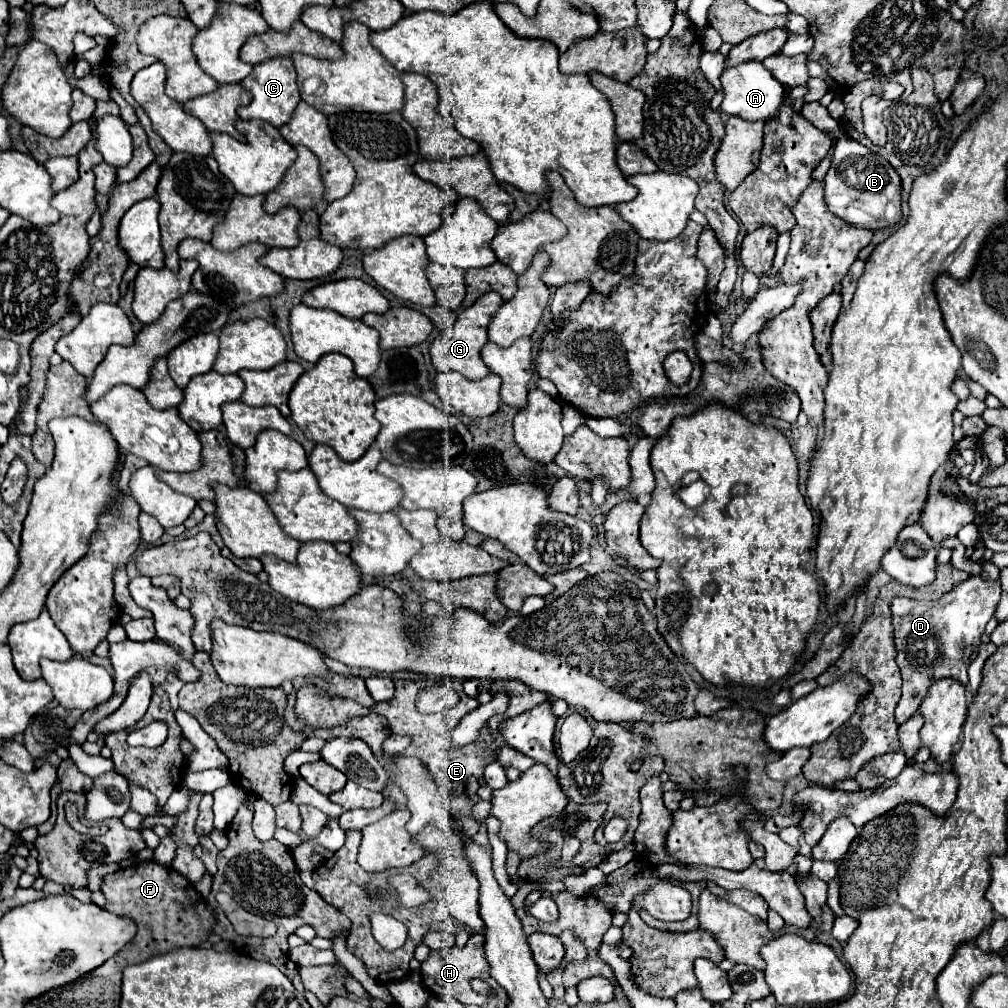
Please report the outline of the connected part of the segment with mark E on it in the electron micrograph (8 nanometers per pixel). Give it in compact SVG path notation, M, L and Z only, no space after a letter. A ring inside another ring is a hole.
M394 680L394 686L396 686L396 692L392 696L392 700L388 702L376 702L370 710L374 710L376 714L384 714L388 718L388 726L392 734L408 734L412 736L412 744L402 752L404 756L414 756L414 758L420 758L424 762L424 766L432 772L436 784L438 784L438 790L448 798L448 804L450 804L450 810L454 812L456 818L460 818L462 814L470 816L470 810L472 806L480 800L476 796L476 790L478 790L478 778L482 776L484 772L484 766L488 766L488 762L492 760L484 760L482 754L486 754L478 740L464 746L464 748L454 748L450 738L448 738L448 732L452 728L458 726L458 722L462 720L462 716L466 716L470 710L474 710L478 706L478 702L470 696L466 696L460 686L458 686L458 704L448 708L448 710L442 710L442 712L436 712L436 714L420 714L414 706L414 700L416 700L416 694L420 690L420 682L412 682L412 680ZM400 684L406 684L406 690L402 690Z

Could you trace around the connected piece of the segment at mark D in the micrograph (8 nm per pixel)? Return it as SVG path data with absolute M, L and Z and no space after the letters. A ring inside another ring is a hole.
M970 576L966 582L958 584L952 592L944 594L936 602L914 602L910 598L892 600L892 626L896 642L896 662L902 672L902 698L896 706L896 722L902 724L916 714L920 702L924 700L928 688L942 678L954 678L960 684L968 684L966 664L962 660L962 650L966 646L980 646L980 636L984 634L986 622L994 616L1000 602L1000 582L984 580L980 576Z

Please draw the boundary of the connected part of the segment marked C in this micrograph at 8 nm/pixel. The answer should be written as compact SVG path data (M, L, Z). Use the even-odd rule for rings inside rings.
M288 56L284 58L270 58L268 62L260 62L252 68L252 74L242 80L242 86L252 94L252 102L248 106L240 106L238 116L244 120L264 120L276 128L290 120L296 104L300 102L300 90L296 84L296 70Z

